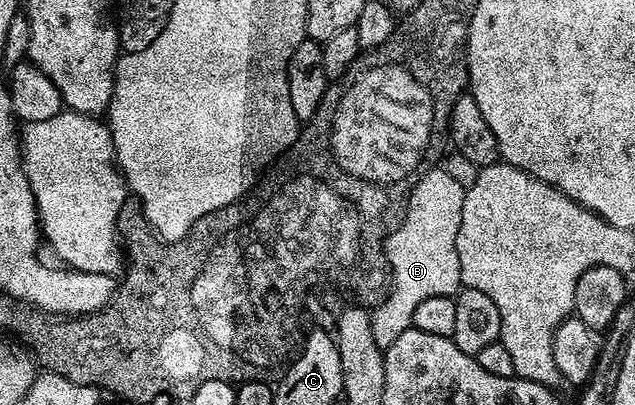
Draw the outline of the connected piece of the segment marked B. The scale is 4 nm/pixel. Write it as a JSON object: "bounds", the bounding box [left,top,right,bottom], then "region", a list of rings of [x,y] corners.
{"bounds":[370,167,465,351],"region":[[[443,167],[426,170],[411,189],[403,222],[384,242],[384,253],[387,256],[390,273],[389,292],[381,304],[370,310],[373,339],[377,339],[379,349],[385,351],[397,340],[397,335],[401,335],[401,331],[412,328],[413,311],[421,304],[421,299],[429,299],[433,295],[449,297],[458,294],[462,281],[455,237],[459,233],[465,193],[464,186],[462,184],[459,186],[454,177],[443,170]]]}

